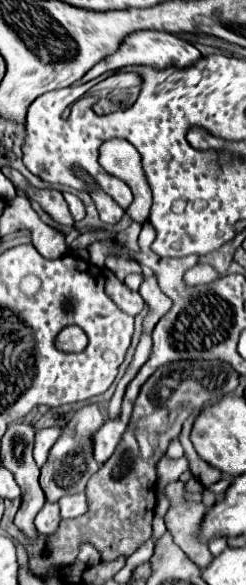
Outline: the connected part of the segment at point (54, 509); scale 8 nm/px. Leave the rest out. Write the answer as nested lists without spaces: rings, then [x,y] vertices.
[[[47,502],[47,504],[39,510],[39,514],[35,516],[35,528],[37,528],[37,532],[41,532],[41,534],[45,534],[45,536],[53,534],[53,532],[57,530],[59,522],[61,522],[59,506],[57,506],[57,504],[51,504],[51,502]]]

